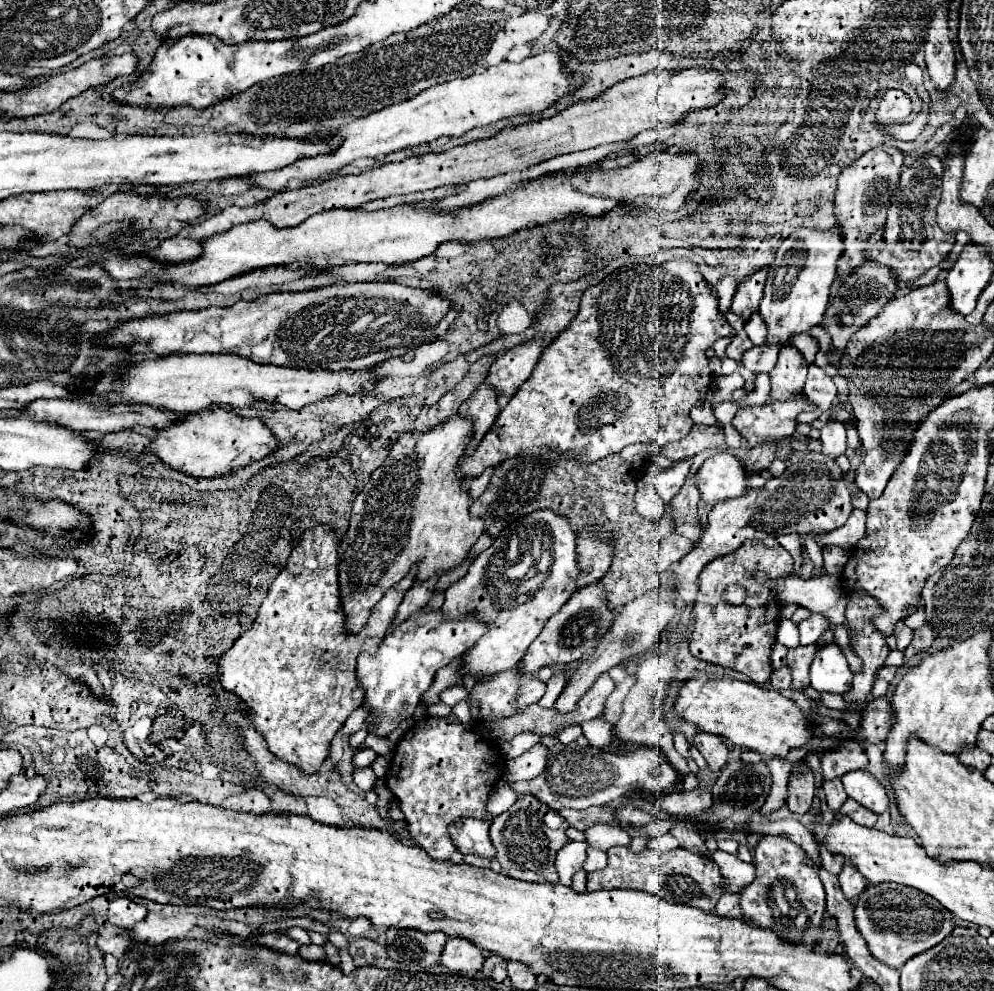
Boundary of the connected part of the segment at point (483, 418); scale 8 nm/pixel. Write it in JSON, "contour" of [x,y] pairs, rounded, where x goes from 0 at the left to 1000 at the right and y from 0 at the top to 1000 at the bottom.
{"contour":[[[484,386],[480,391],[480,395],[476,397],[474,403],[470,403],[464,411],[462,411],[464,419],[466,421],[474,421],[476,423],[476,441],[474,441],[474,447],[470,449],[468,457],[476,457],[482,449],[482,445],[486,443],[486,439],[494,433],[494,429],[498,427],[500,423],[500,417],[502,417],[502,407],[500,407],[500,397]]]}

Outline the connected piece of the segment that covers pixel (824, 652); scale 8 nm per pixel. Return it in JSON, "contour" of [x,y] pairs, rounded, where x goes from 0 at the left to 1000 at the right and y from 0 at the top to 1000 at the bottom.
{"contour":[[[826,651],[816,671],[816,693],[824,699],[848,701],[856,695],[858,679],[844,651]]]}

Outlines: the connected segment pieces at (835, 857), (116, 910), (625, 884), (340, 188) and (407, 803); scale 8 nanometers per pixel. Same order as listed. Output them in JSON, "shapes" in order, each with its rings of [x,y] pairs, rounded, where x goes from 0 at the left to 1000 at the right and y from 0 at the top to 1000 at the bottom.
{"shapes":[[[[826,853],[826,867],[828,867],[828,875],[840,883],[846,881],[846,875],[848,875],[848,869],[850,865],[846,861],[836,861],[830,853]]],[[[118,905],[110,911],[110,919],[108,919],[108,927],[110,931],[114,931],[116,935],[122,937],[134,937],[140,929],[144,929],[148,925],[148,917],[128,905]]],[[[617,855],[611,859],[613,871],[609,877],[591,883],[591,899],[605,897],[643,897],[657,901],[669,909],[703,915],[709,919],[719,917],[725,899],[725,881],[723,875],[705,863],[699,863],[689,857],[677,857],[673,861],[665,861],[659,857],[647,857],[643,863],[637,863],[633,855]]],[[[687,70],[687,72],[655,72],[645,78],[635,78],[619,88],[611,90],[605,100],[585,102],[564,112],[554,120],[536,122],[524,128],[514,128],[502,132],[494,140],[476,142],[464,148],[456,148],[448,154],[440,156],[424,156],[411,158],[403,164],[389,164],[379,171],[367,173],[363,177],[347,177],[335,179],[327,185],[303,189],[297,193],[279,195],[273,201],[255,207],[255,209],[228,209],[226,213],[214,217],[212,221],[194,227],[194,237],[178,237],[174,241],[166,241],[158,251],[148,251],[146,255],[154,261],[168,265],[182,265],[196,261],[202,255],[202,241],[208,241],[216,235],[224,235],[238,225],[251,225],[259,221],[267,221],[277,225],[279,231],[299,229],[309,219],[331,213],[335,209],[361,209],[365,205],[377,201],[389,201],[397,197],[411,197],[420,193],[440,191],[446,187],[466,187],[480,181],[492,181],[498,177],[508,177],[512,173],[526,173],[540,164],[546,164],[554,158],[595,150],[601,146],[633,142],[645,132],[659,128],[675,128],[689,120],[691,114],[699,110],[711,110],[725,104],[729,98],[729,78],[719,70]]],[[[456,719],[452,724],[430,724],[430,726],[432,728],[420,728],[399,750],[387,790],[401,808],[401,814],[409,828],[411,843],[415,845],[420,855],[430,859],[430,863],[436,867],[454,867],[454,863],[460,857],[454,851],[450,832],[464,824],[480,824],[486,828],[496,826],[496,822],[488,818],[488,810],[492,806],[496,792],[508,780],[508,766],[494,750],[484,746],[482,738],[468,734]]]]}

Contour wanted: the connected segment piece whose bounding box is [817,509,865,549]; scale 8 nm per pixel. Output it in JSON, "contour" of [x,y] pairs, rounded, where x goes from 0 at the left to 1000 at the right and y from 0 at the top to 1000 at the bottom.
{"contour":[[[860,514],[850,530],[846,530],[844,534],[840,534],[836,538],[824,540],[822,548],[824,550],[844,550],[844,552],[850,552],[850,554],[858,554],[868,542],[870,542],[870,516]]]}

